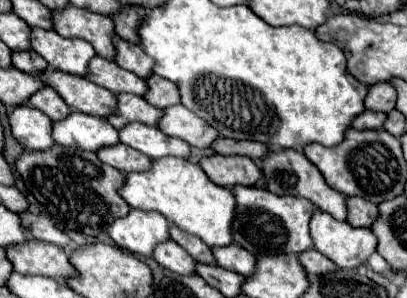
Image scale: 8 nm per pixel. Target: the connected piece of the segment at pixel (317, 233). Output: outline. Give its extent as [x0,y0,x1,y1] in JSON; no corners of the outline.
[310,209,376,269]

